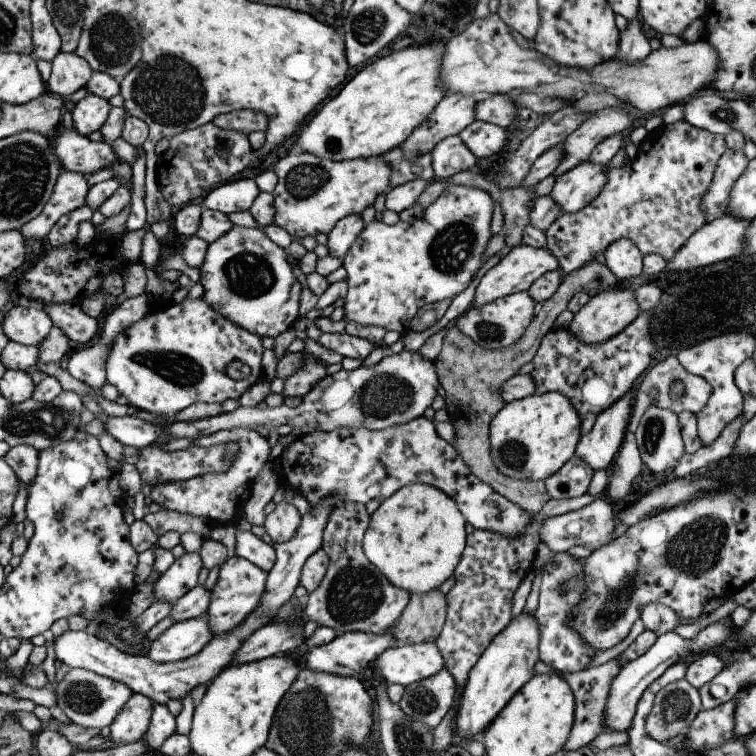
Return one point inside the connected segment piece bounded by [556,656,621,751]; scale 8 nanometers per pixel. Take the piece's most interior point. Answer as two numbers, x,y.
590,688

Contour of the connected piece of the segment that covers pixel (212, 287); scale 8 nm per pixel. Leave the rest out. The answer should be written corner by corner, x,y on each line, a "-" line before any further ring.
233,225
229,232
207,246
203,264
199,266
199,283
203,287
202,298
226,320
231,320
239,328
255,334
259,339
275,339
278,334
291,328
299,318
298,304
301,284
293,276
293,264
288,263
283,249
276,246
257,228
242,228

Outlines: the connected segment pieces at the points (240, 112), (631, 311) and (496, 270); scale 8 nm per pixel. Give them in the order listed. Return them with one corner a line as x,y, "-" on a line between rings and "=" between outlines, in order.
236,109
231,113
222,113
210,121
214,126
221,129
237,130
247,135
249,132
266,131
268,120
258,111
248,109
=
609,288
603,292
591,294
589,301
581,306
581,309
572,317
571,323
566,328
585,346
591,346
605,342
621,333
632,324
633,320
639,315
637,302
633,298
633,291
625,288
=
518,245
511,248
499,262
490,270
487,270
479,280
473,292
473,300
470,306
481,308
483,304
489,304
493,300
510,296
511,294
527,291
533,282
543,274
551,270
558,271
557,260
547,248
535,249
528,245

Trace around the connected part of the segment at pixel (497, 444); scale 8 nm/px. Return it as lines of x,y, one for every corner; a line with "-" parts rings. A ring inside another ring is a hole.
549,390
541,395
534,394
505,403
487,428
489,458
493,468
497,468
497,472
508,482
545,481
573,457
580,436
579,422
580,416
559,392

